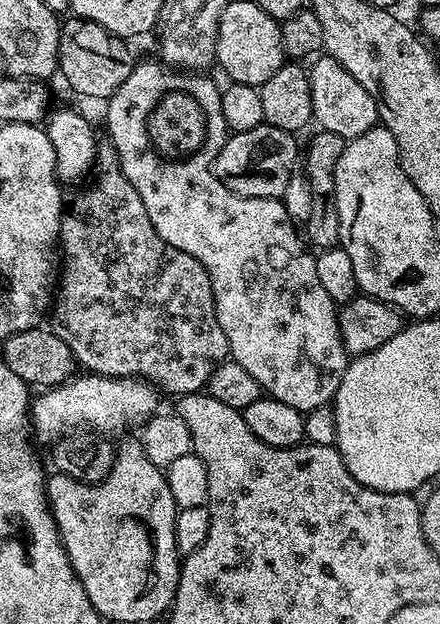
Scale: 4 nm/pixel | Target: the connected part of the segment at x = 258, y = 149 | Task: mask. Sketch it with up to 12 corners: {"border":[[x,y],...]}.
{"border":[[263,121],[233,132],[214,175],[242,199],[281,199],[300,143]]}

